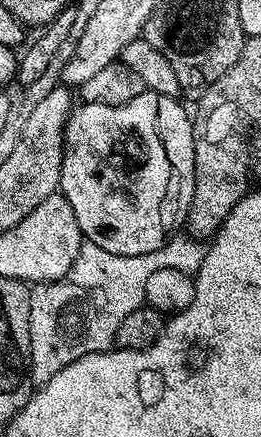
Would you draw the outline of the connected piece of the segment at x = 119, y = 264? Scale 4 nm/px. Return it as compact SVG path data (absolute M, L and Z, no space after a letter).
M180 233L168 240L162 249L141 255L106 253L98 245L84 241L66 281L38 283L30 297L30 374L33 384L42 385L66 365L95 351L109 350L115 344L118 325L134 309L145 306L146 281L158 269L182 269L195 276L204 260L206 247L201 240Z

